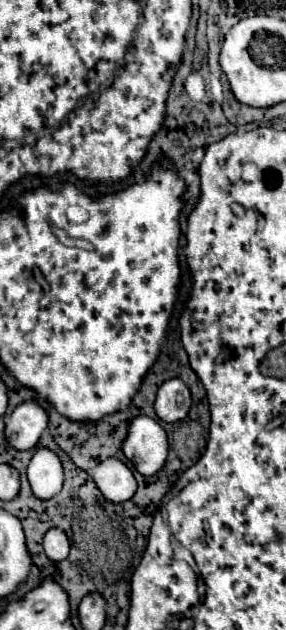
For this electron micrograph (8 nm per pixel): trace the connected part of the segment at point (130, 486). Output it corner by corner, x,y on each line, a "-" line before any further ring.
108,457
100,465
96,465
92,471
92,477
98,489
104,493
104,497
114,503
132,499
138,487
132,471
116,457

